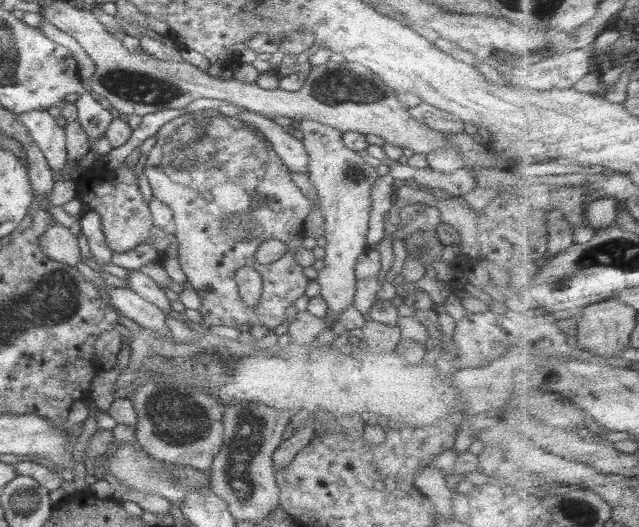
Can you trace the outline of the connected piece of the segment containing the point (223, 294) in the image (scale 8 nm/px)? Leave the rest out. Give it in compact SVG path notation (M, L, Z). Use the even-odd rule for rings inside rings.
M201 100L191 102L185 108L186 114L167 122L159 130L155 146L149 152L145 164L145 175L151 186L152 196L167 204L173 212L176 228L173 234L179 241L179 264L200 298L198 311L203 314L200 323L205 328L215 324L236 329L242 324L250 327L261 324L265 328L274 329L286 320L285 310L305 294L307 284L311 281L303 273L295 254L303 248L304 221L312 210L312 202L290 178L291 173L261 132L247 125L247 122L239 122L239 118L230 118L235 114L231 106L220 113L203 110L199 108L199 104ZM270 239L283 242L289 250L279 260L264 265L253 255L261 243ZM244 266L257 270L263 279L262 295L256 306L247 306L238 291L235 275Z

